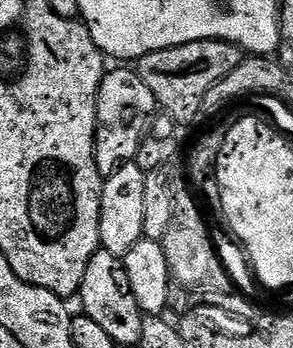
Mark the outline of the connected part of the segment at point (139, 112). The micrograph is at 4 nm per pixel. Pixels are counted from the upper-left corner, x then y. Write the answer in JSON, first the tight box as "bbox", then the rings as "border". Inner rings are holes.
{"bbox":[96,69,157,179],"border":[[[109,69],[105,73],[96,97],[96,163],[104,179],[109,178],[119,166],[125,166],[135,159],[157,110],[154,92],[142,84],[135,69]]]}

